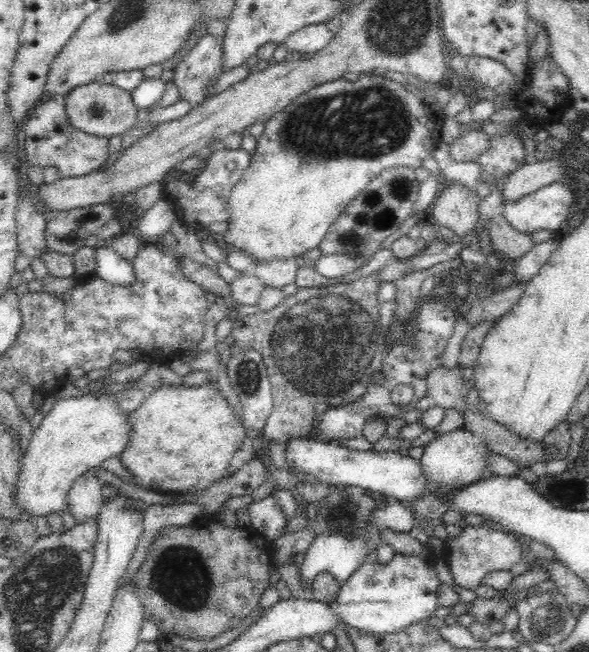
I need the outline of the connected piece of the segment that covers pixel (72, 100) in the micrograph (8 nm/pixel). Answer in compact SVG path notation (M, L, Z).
M100 80L74 87L61 98L61 101L65 106L70 124L86 134L99 137L123 135L136 122L138 108L132 100L131 91L122 90L118 86L106 84Z

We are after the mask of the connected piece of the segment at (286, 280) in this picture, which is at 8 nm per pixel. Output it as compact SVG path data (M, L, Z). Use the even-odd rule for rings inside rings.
M295 258L288 260L270 260L270 262L258 262L251 271L266 286L282 289L286 284L294 286L294 279L298 274L299 266Z

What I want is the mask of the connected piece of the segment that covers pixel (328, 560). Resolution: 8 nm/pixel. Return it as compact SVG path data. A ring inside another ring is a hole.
M324 533L313 538L313 542L304 553L299 573L305 584L311 583L318 573L326 572L335 578L335 582L343 585L356 568L366 562L364 558L366 558L366 541L364 539L360 539L360 537L350 539L346 533Z

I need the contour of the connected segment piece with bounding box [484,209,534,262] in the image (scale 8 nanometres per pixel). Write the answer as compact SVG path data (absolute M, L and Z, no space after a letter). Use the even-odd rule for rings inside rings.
M498 209L484 226L484 229L488 229L490 233L492 248L497 254L508 257L508 260L516 262L534 246L531 236L512 228Z

